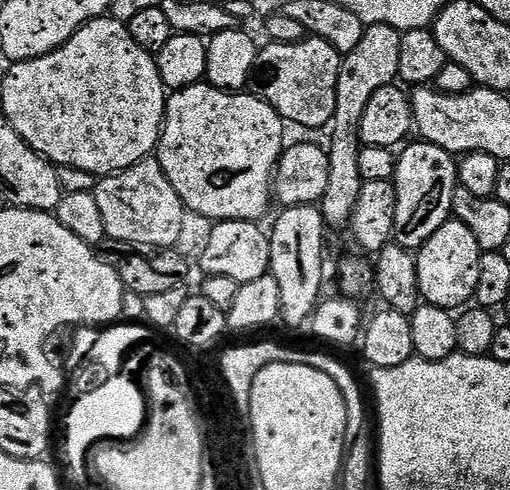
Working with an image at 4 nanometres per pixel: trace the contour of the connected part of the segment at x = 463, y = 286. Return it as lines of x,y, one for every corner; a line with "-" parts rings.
450,217
416,252
422,300
428,306
452,312
472,304
479,285
482,254
479,241
475,241
475,233
471,233
471,229
467,229
467,225
460,223
456,217

